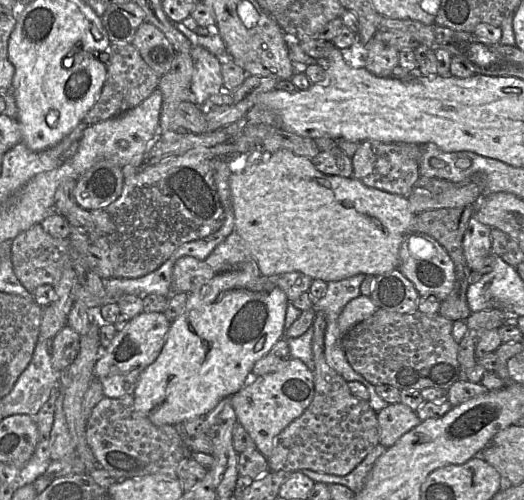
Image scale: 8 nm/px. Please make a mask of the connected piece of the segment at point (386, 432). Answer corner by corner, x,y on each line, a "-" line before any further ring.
392,403
377,413
380,443
389,448
405,433
421,423
416,412
402,403

